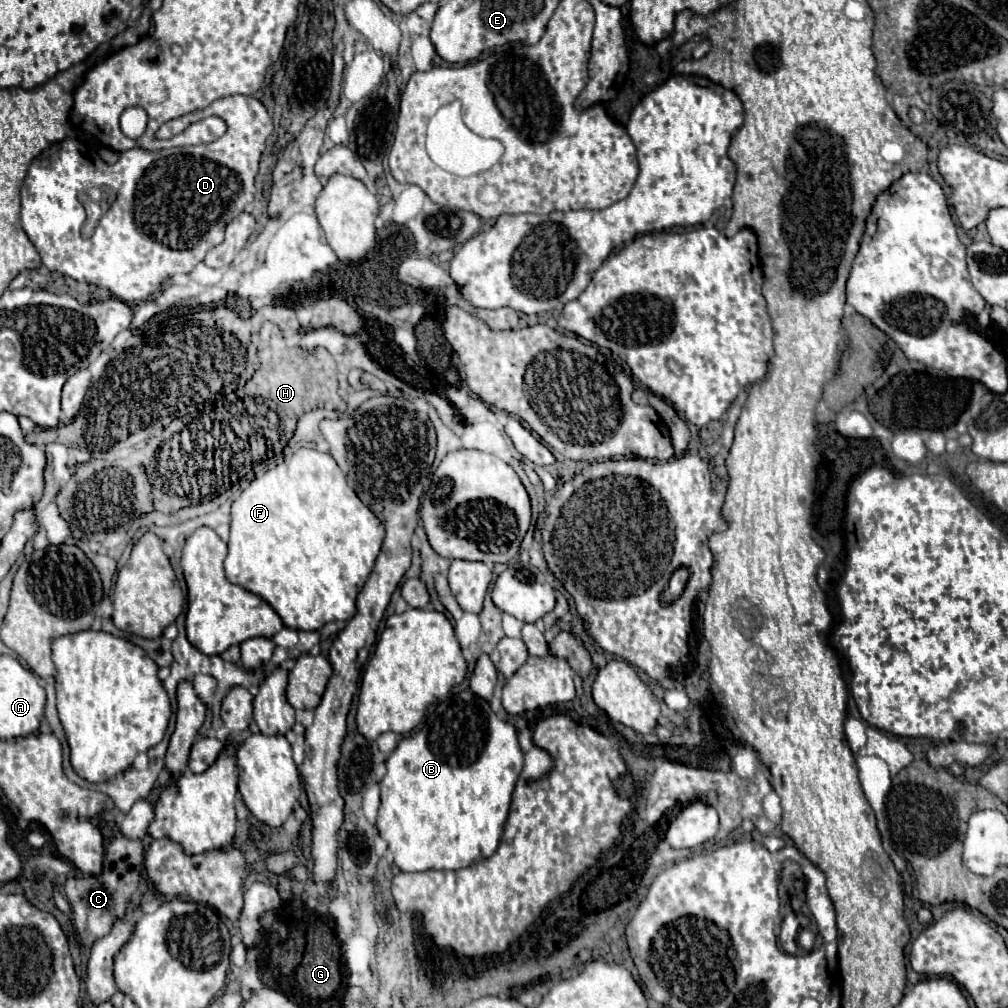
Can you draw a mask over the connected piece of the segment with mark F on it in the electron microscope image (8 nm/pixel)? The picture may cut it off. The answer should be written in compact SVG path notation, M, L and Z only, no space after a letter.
M298 449L286 461L273 456L254 465L253 472L254 481L232 503L226 579L262 597L290 629L320 631L326 623L348 621L356 613L356 595L380 553L384 525L348 487L346 475L328 453Z

